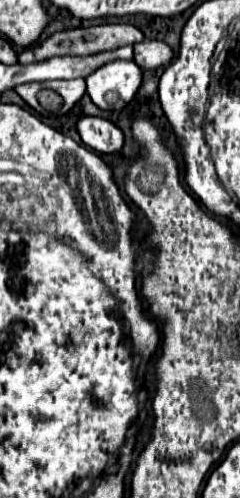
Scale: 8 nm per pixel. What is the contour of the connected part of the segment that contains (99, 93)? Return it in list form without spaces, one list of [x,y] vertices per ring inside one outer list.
[[[112,60],[86,76],[86,92],[102,110],[120,110],[136,94],[142,70],[134,60]]]

